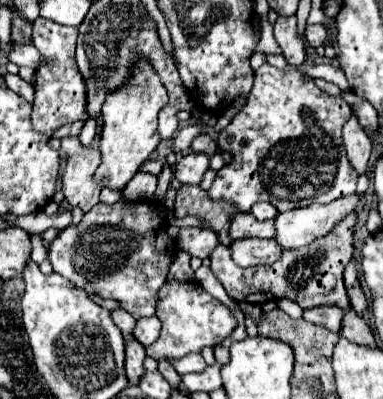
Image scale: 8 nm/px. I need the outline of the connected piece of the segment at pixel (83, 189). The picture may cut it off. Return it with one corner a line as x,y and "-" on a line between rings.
63,137
61,149
67,153
67,167
63,173
63,193
73,207
81,207
87,213
93,205
99,203
99,193
103,185
97,185
93,179
101,153
97,149
81,145
79,137

